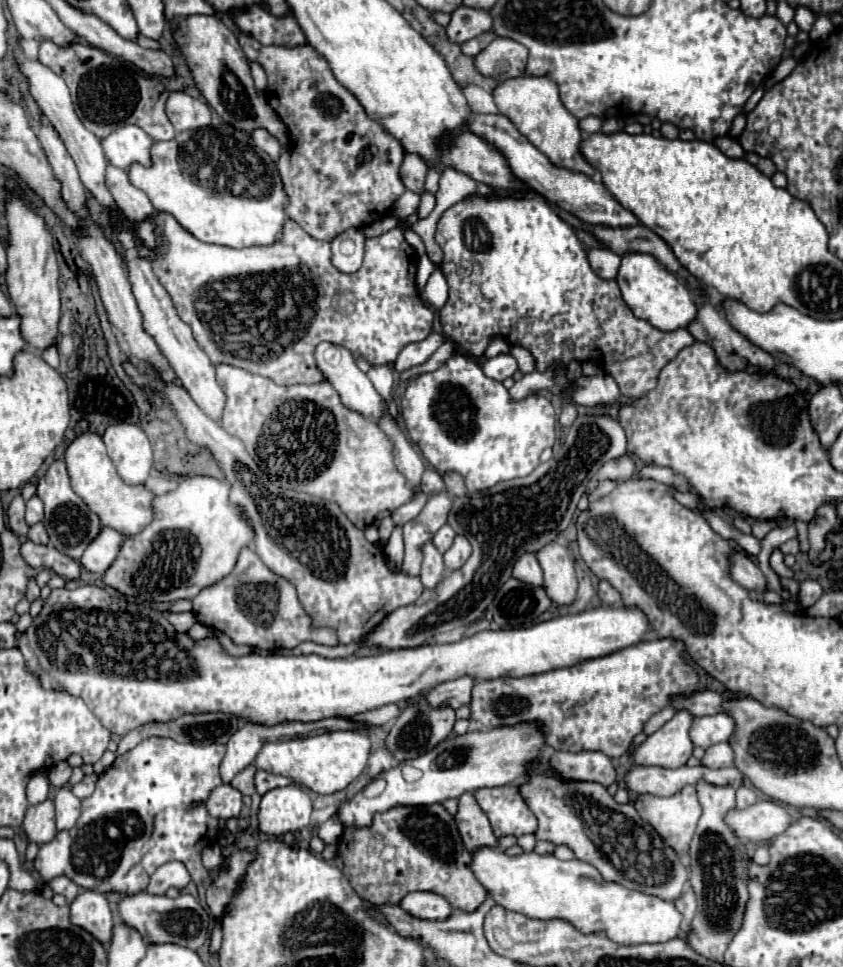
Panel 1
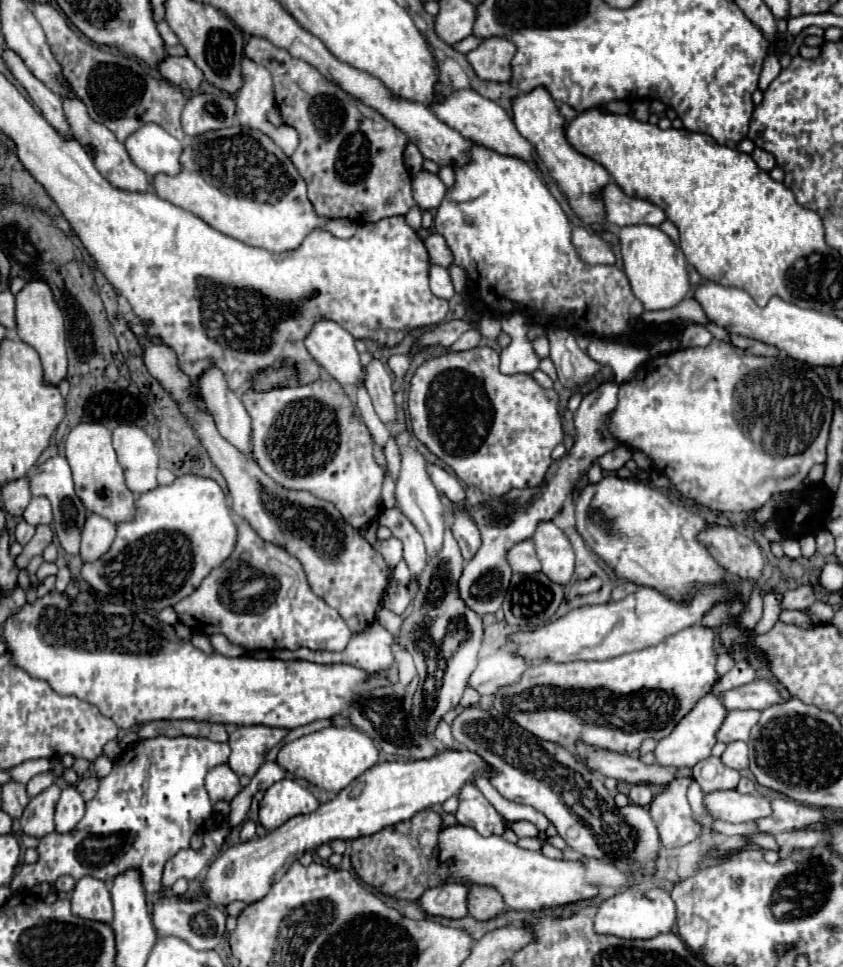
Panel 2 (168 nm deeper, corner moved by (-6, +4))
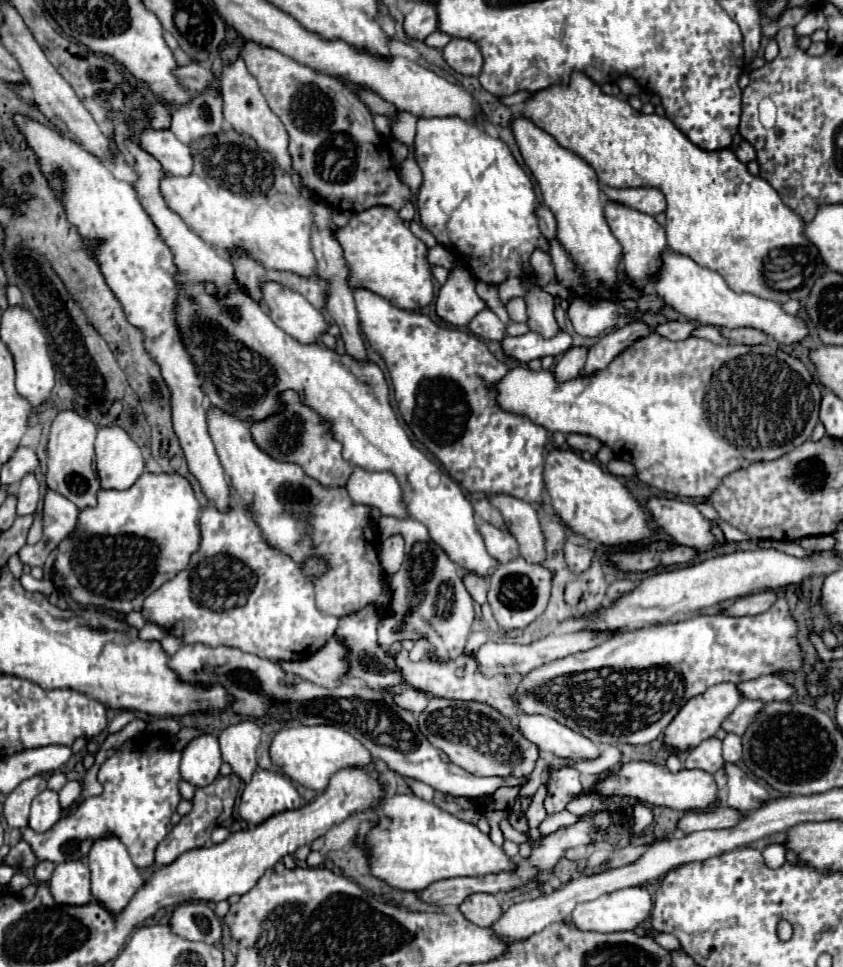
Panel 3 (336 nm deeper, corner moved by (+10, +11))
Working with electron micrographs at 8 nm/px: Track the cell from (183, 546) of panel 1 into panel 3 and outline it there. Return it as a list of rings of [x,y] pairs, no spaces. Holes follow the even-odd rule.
[[[144,472],[134,486],[130,486],[128,490],[100,490],[98,492],[98,504],[94,508],[86,508],[80,512],[78,516],[78,526],[74,530],[72,536],[68,536],[66,540],[62,540],[58,544],[58,570],[56,570],[56,562],[54,562],[54,574],[52,574],[52,582],[58,590],[68,592],[78,604],[82,606],[98,606],[98,608],[108,608],[108,610],[116,610],[116,612],[132,612],[132,610],[142,610],[142,604],[146,600],[148,594],[156,592],[162,584],[166,584],[168,580],[172,580],[180,570],[184,570],[190,562],[190,556],[198,550],[200,546],[200,526],[198,526],[198,518],[200,518],[200,504],[194,496],[194,490],[190,486],[190,482],[180,476],[180,474],[148,474]]]

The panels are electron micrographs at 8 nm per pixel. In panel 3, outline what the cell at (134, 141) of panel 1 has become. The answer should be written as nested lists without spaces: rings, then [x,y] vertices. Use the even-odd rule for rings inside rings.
[[[144,130],[138,138],[140,148],[148,154],[152,154],[162,166],[166,174],[172,176],[188,176],[192,172],[192,156],[190,156],[190,148],[186,144],[182,144],[170,130]]]

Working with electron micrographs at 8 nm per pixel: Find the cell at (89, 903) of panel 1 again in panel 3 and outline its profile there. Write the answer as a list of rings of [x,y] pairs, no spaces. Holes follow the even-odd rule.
[[[62,862],[56,866],[50,892],[58,904],[84,906],[92,900],[90,896],[90,870],[84,862]]]

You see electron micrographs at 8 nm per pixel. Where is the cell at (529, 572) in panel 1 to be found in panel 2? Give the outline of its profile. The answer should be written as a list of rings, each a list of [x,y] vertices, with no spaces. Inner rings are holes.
[[[520,541],[508,551],[508,563],[514,573],[538,573],[540,561],[536,557],[532,541]]]

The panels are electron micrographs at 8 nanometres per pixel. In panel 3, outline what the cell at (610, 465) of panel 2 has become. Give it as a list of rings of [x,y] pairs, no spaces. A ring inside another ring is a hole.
[[[570,434],[566,442],[570,444],[572,450],[576,450],[576,452],[590,452],[592,456],[598,454],[598,450],[602,448],[600,440],[592,438],[592,436],[582,436],[582,434]]]

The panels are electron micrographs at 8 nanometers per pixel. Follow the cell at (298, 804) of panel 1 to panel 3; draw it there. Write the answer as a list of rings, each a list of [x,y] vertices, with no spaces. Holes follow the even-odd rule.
[[[258,770],[242,792],[238,812],[246,822],[260,824],[272,814],[300,806],[302,798],[286,776],[268,770]]]

